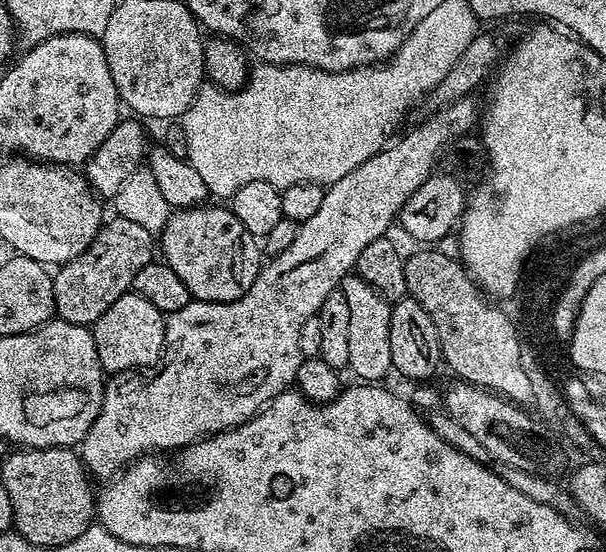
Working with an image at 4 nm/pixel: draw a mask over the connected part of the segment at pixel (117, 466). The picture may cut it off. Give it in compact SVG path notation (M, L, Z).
M467 96L457 98L454 102L445 103L441 107L442 111L439 114L434 114L427 120L426 126L412 131L411 134L404 135L395 146L393 144L387 145L379 154L372 156L364 164L360 164L360 168L356 168L352 172L348 172L348 176L330 183L324 196L324 204L320 204L320 209L317 210L316 216L312 216L312 220L299 225L296 232L296 240L292 240L292 244L288 244L288 248L284 252L273 255L263 265L262 270L258 273L256 280L252 284L252 288L248 288L248 292L244 296L240 296L240 300L235 302L199 302L192 300L187 306L180 308L180 312L169 314L166 319L166 349L164 351L164 361L161 363L161 366L163 365L162 371L159 374L150 375L150 372L143 373L142 370L131 370L124 374L113 375L106 382L106 391L102 394L100 412L96 416L92 428L88 428L86 438L80 444L82 465L86 467L87 471L95 479L113 479L115 475L125 470L129 463L135 462L137 458L141 458L151 452L173 452L183 446L189 446L197 442L200 438L209 438L212 434L219 434L221 430L231 430L234 426L244 424L249 418L254 417L267 402L271 402L277 394L287 389L295 381L297 370L303 362L303 356L300 352L300 328L304 328L304 323L309 318L317 315L320 304L324 304L324 299L333 290L339 289L343 278L347 277L357 267L360 260L360 252L364 252L364 248L368 248L368 244L372 244L372 240L387 237L389 230L386 229L393 222L395 225L396 219L401 215L404 204L410 199L412 192L416 192L416 188L420 188L420 184L424 184L424 180L428 180L430 175L435 173L437 166L434 165L437 164L438 157L445 152L446 145L453 138L458 138L457 140L465 139L468 135L466 133L474 125L474 129L479 125L480 102L478 106L476 99L477 97Z

